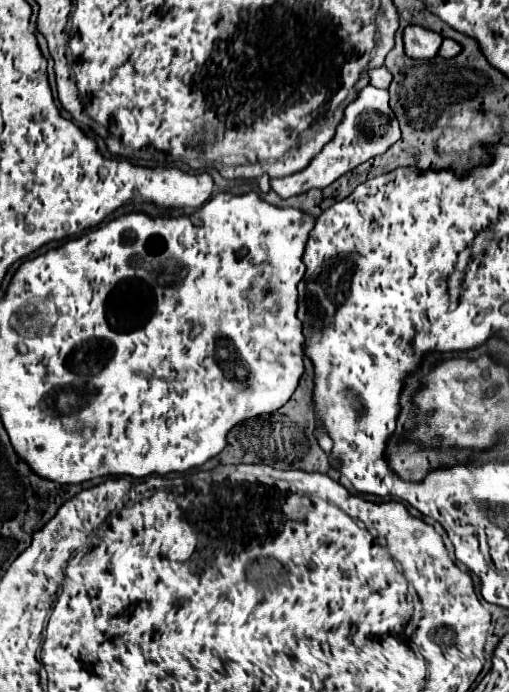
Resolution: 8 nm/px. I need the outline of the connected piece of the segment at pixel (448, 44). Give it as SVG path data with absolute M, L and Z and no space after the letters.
M444 39L444 41L442 41L442 47L440 47L440 51L438 51L438 55L444 57L444 59L456 57L458 53L460 53L460 45L458 45L456 41L452 41L452 39Z

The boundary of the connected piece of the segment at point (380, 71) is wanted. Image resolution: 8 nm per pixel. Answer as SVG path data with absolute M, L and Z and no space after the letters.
M386 67L370 69L368 75L370 75L370 85L374 85L374 87L378 87L378 89L388 89L388 85L390 85L390 81L392 81L392 75L390 75L390 71L388 71Z

